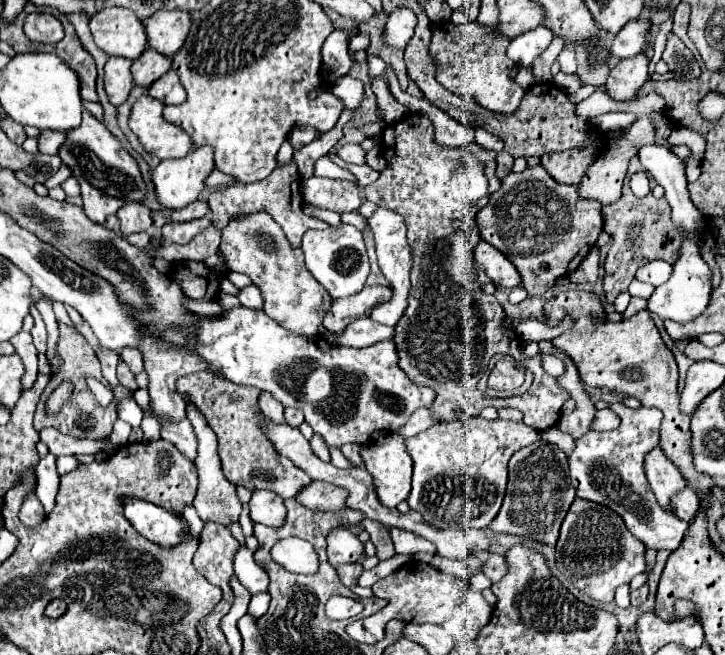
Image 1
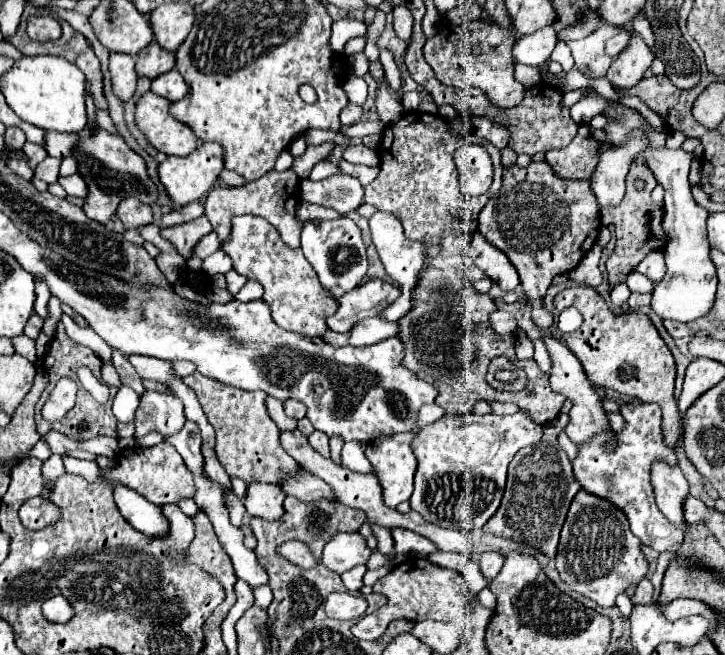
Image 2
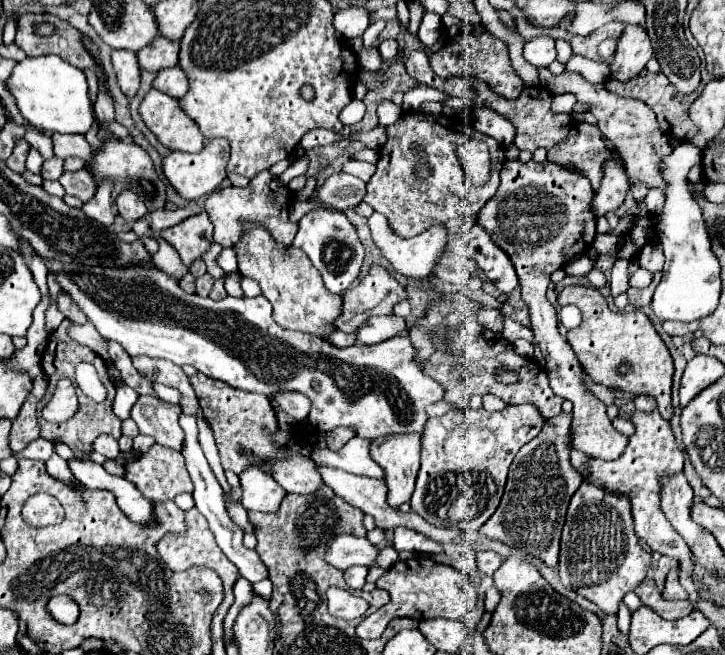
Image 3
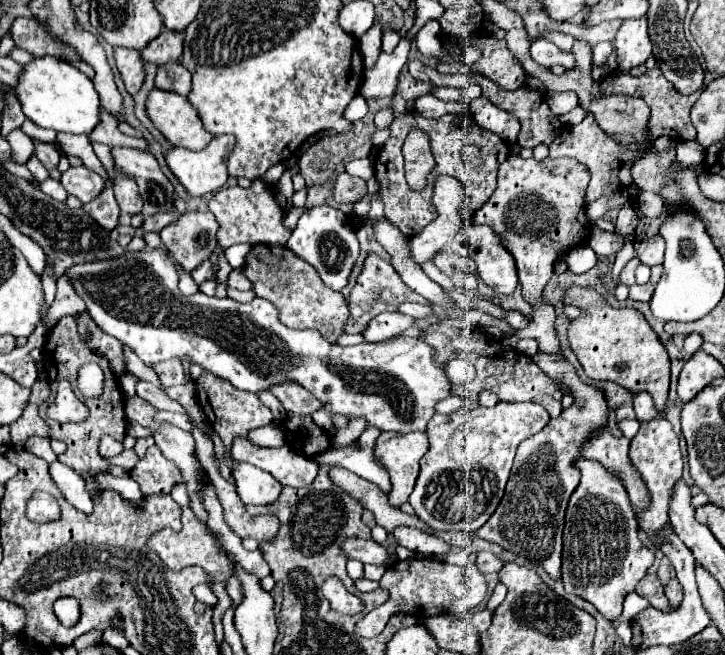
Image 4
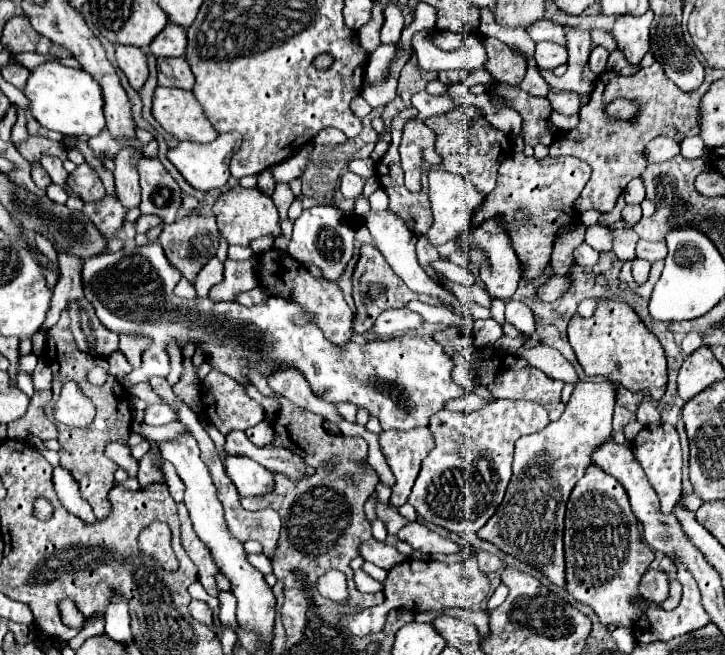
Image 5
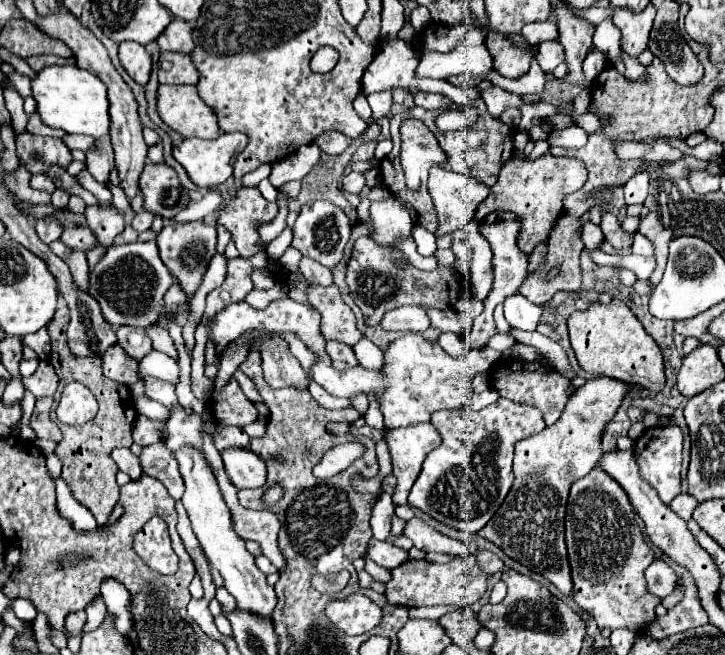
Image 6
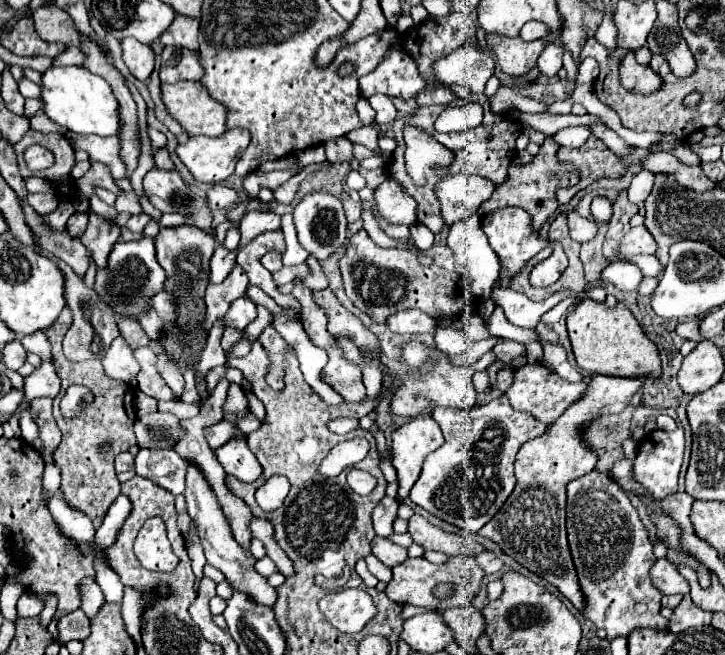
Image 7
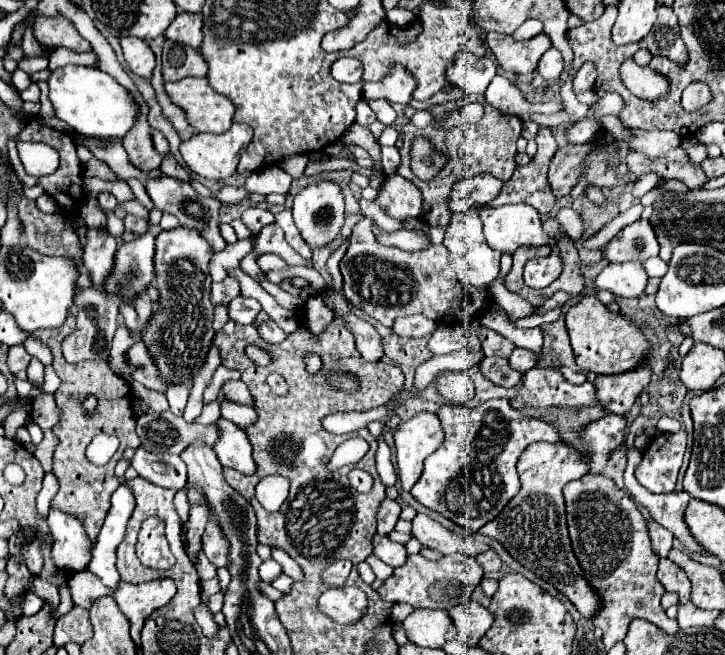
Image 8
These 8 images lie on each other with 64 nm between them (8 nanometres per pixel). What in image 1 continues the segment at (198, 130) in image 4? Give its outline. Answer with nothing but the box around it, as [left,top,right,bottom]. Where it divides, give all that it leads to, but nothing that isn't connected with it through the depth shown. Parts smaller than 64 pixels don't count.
[128,94,192,160]

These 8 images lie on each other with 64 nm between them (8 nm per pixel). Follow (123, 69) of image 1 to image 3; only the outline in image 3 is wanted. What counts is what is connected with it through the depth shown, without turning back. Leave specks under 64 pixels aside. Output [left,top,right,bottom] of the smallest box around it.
[112,50,140,98]

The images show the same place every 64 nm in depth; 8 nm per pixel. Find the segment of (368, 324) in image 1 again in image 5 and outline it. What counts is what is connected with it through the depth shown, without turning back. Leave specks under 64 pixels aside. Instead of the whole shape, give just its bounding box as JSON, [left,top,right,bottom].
[372,308,422,338]

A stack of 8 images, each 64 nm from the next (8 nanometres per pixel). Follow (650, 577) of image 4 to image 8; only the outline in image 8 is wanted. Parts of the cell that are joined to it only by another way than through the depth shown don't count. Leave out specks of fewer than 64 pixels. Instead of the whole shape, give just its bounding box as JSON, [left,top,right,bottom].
[656,558,690,602]

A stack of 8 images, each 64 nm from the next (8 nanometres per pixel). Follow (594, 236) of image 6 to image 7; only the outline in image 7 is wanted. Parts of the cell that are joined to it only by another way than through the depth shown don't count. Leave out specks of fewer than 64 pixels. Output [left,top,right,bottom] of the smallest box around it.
[568,212,598,244]

